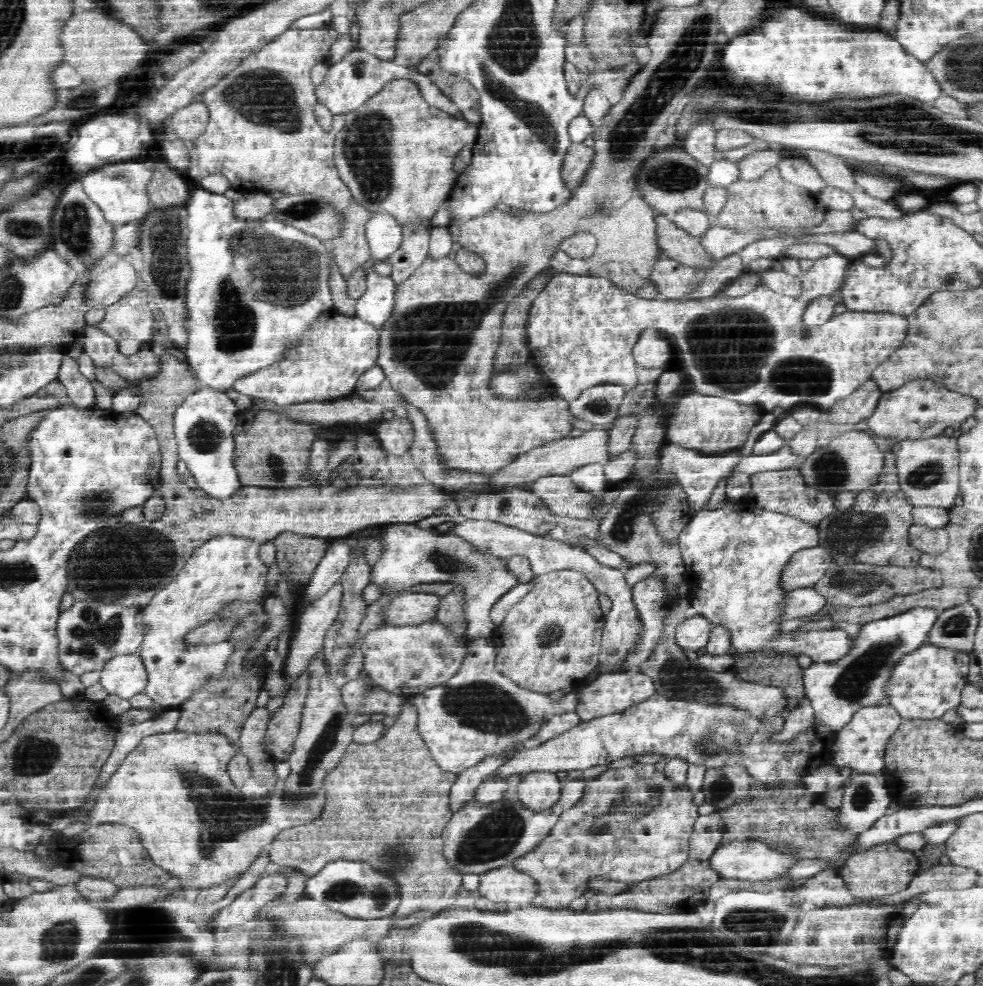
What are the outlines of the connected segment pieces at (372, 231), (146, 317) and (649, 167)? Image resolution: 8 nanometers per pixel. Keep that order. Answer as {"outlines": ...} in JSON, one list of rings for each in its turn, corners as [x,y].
{"outlines":[[[[374,212],[364,226],[372,260],[383,260],[402,244],[403,228],[391,212]]],[[[142,287],[126,292],[119,302],[106,307],[105,317],[98,324],[116,341],[138,340],[145,347],[151,340],[153,312],[150,298]]],[[[681,141],[664,148],[657,151],[653,149],[645,160],[632,166],[636,195],[644,196],[646,204],[652,207],[656,214],[671,215],[680,206],[702,209],[703,194],[709,186],[706,180],[709,166],[690,154]]]]}

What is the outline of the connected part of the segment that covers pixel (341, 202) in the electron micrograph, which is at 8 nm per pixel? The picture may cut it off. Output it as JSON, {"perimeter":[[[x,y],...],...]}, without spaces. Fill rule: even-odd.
{"perimeter":[[[329,24],[317,29],[295,28],[292,25],[262,49],[250,52],[238,68],[207,88],[202,96],[209,108],[209,120],[204,132],[188,141],[186,177],[201,181],[209,174],[222,173],[230,181],[233,194],[244,189],[281,194],[312,194],[326,201],[340,222],[354,198],[335,168],[335,134],[324,131],[313,115],[317,102],[314,85],[310,81],[310,69],[320,60],[327,59],[330,46],[338,36]]]}

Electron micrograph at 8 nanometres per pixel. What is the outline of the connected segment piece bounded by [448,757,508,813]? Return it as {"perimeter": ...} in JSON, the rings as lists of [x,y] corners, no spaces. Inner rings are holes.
{"perimeter":[[[490,757],[484,760],[483,763],[468,768],[468,770],[457,775],[456,782],[452,785],[449,794],[448,804],[450,804],[450,810],[453,813],[458,812],[466,803],[474,800],[474,792],[476,792],[478,785],[494,768],[498,768],[505,759],[508,758]]]}

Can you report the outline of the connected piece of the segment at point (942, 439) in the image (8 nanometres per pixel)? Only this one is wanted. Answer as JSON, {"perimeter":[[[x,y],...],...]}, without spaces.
{"perimeter":[[[944,434],[928,440],[892,443],[887,446],[894,456],[898,486],[913,507],[950,509],[959,493],[959,447],[956,437]]]}

